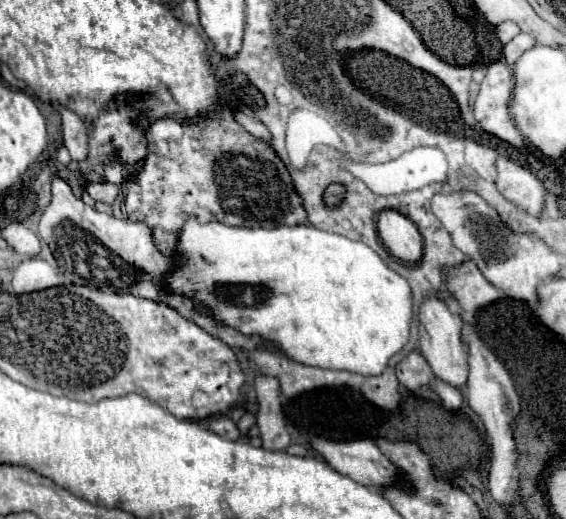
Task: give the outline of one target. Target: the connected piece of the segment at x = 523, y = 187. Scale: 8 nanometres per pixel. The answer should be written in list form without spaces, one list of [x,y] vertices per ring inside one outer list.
[[[504,155],[498,157],[496,169],[498,169],[498,177],[496,177],[498,191],[508,201],[522,207],[526,213],[534,217],[542,215],[544,197],[546,197],[544,185],[526,167],[510,161]]]

